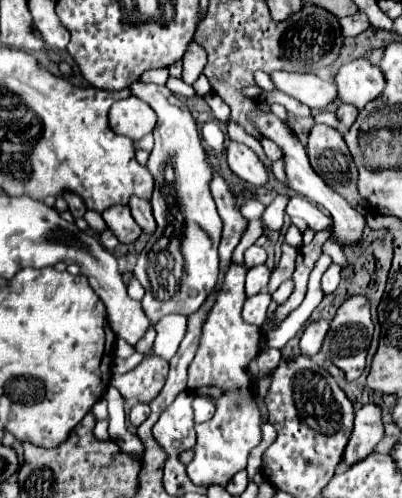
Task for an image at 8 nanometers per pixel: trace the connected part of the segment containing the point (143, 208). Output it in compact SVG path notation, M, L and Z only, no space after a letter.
M131 196L127 206L131 208L131 214L133 214L135 222L141 226L143 232L153 232L153 230L157 228L149 200L143 200L143 198L139 198L139 196Z

